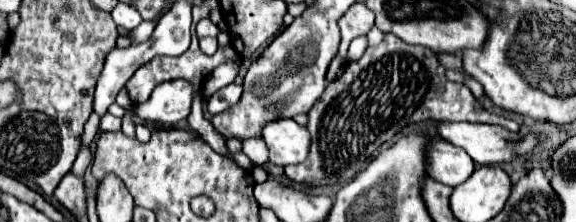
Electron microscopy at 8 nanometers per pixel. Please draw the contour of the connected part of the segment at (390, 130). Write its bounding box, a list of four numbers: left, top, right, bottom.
[285,34,519,186]

